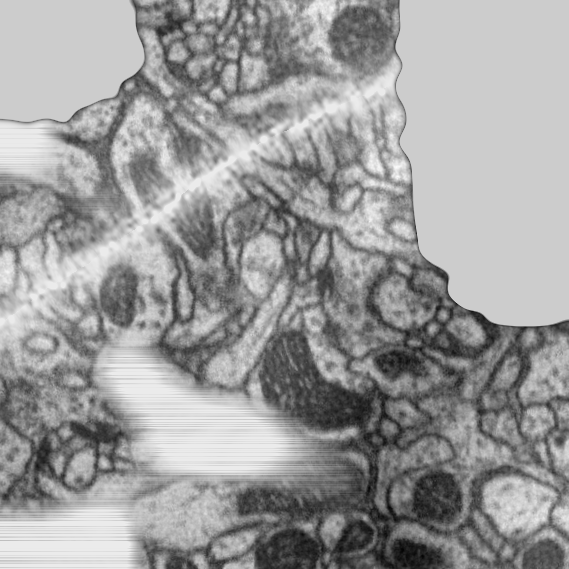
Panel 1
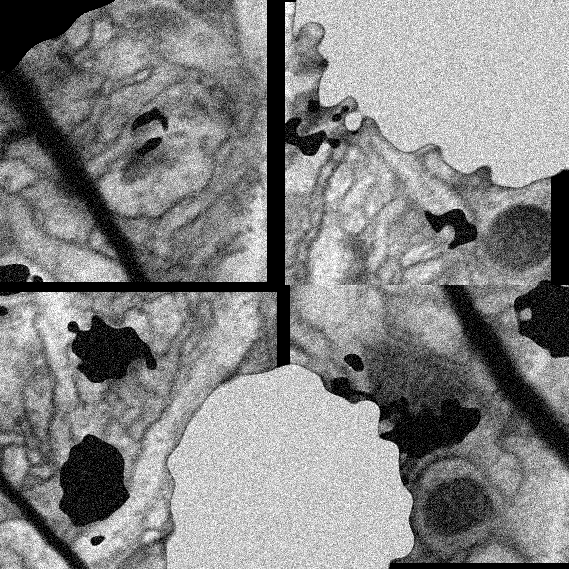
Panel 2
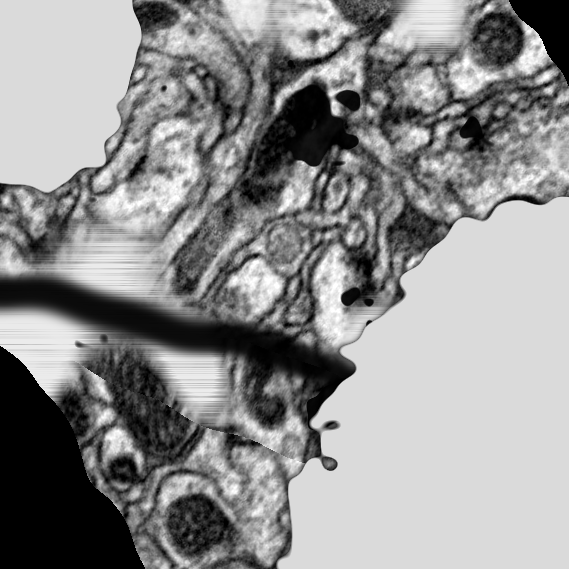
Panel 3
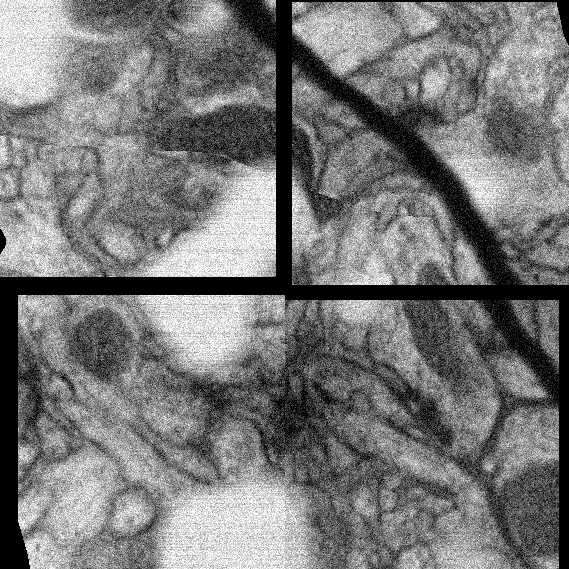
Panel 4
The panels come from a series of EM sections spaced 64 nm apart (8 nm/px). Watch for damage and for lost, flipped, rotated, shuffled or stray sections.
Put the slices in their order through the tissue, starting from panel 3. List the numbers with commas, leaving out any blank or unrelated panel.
3, 2, 1, 4

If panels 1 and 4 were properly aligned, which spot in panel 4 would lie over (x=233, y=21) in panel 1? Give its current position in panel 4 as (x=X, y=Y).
(x=390, y=552)

